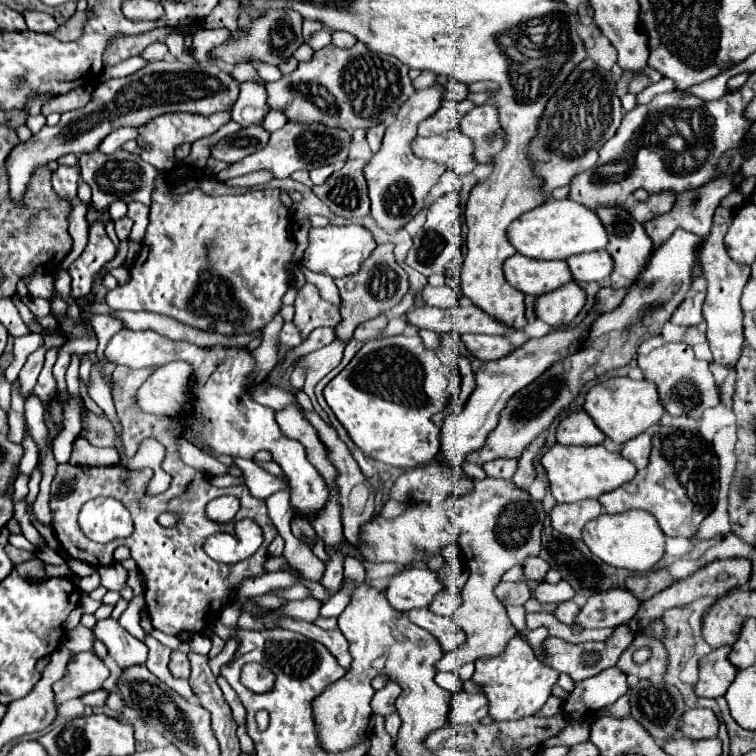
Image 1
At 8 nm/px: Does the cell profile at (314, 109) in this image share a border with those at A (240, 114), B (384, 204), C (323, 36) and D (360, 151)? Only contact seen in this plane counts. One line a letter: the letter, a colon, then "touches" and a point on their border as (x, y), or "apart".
A: touches (266, 97)
B: touches (399, 108)
C: touches (323, 47)
D: touches (357, 129)

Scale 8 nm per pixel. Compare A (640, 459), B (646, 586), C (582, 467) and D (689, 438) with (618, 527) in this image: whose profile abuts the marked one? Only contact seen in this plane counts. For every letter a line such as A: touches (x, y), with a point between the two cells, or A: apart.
A: apart
B: touches (643, 573)
C: apart
D: touches (642, 511)

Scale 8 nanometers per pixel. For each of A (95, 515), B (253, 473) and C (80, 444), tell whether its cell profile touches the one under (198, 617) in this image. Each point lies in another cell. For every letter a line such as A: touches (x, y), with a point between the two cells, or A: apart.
A: touches (117, 537)
B: touches (254, 496)
C: touches (92, 465)

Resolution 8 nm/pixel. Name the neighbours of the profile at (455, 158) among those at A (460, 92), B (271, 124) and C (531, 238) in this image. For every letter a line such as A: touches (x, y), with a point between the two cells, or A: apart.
A: apart
B: apart
C: apart

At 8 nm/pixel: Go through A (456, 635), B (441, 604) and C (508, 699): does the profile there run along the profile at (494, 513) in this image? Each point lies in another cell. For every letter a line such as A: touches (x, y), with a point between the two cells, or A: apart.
A: touches (465, 638)
B: touches (461, 598)
C: touches (499, 653)

